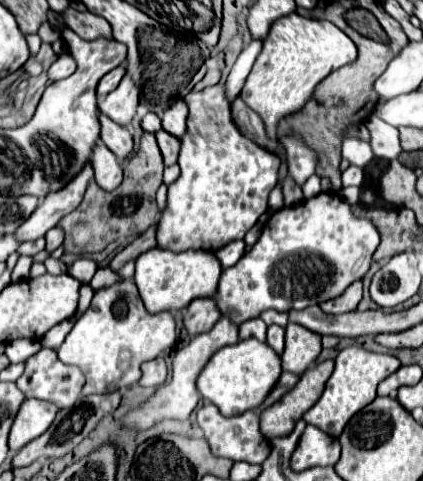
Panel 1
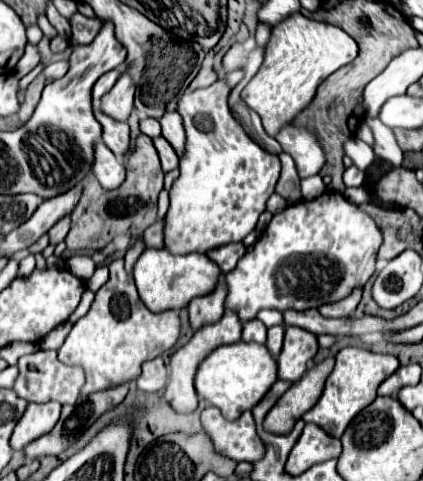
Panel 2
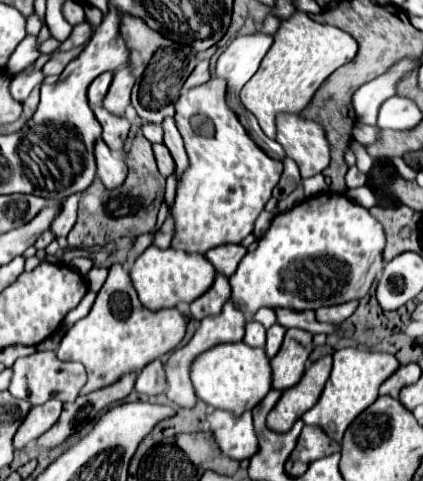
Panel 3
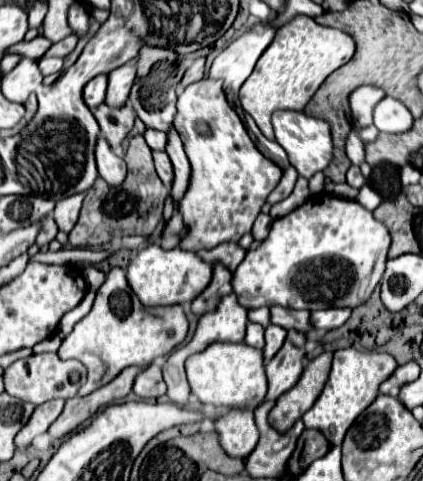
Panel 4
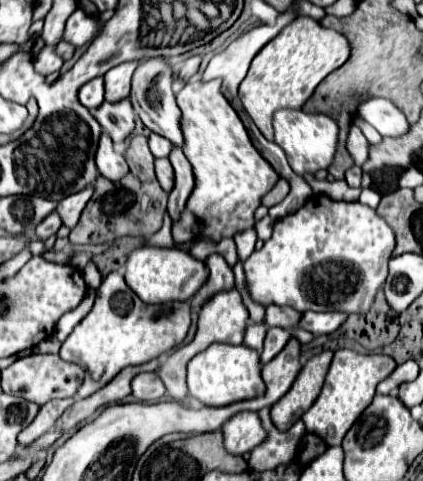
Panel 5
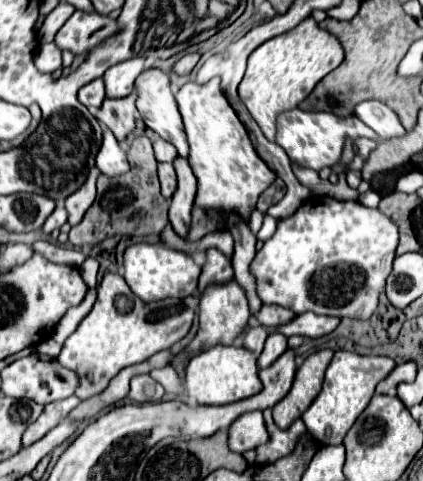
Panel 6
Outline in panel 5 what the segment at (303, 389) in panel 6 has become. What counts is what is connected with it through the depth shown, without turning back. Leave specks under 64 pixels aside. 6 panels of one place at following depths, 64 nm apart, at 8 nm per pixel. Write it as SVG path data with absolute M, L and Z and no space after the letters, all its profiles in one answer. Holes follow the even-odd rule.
M324 350L318 356L310 358L306 366L300 370L296 382L292 384L290 392L284 394L270 412L270 418L278 430L288 430L294 422L302 418L302 414L314 404L318 398L326 372L332 362L332 352Z

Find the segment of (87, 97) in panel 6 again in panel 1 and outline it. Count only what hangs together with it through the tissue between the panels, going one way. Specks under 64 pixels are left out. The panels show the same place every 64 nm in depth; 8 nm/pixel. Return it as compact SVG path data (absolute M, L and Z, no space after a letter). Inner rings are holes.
M120 64L114 70L110 70L108 74L104 74L102 80L100 80L100 84L98 84L98 96L102 98L102 96L110 94L120 84L120 80L124 78L124 74L126 74L126 64Z

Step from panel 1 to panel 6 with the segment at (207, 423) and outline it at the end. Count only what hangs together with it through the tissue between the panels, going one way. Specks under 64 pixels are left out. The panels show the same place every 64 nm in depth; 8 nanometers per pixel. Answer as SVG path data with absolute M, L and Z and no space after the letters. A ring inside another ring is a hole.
M248 412L238 416L228 428L228 448L232 452L244 454L246 450L254 450L269 439L262 412Z

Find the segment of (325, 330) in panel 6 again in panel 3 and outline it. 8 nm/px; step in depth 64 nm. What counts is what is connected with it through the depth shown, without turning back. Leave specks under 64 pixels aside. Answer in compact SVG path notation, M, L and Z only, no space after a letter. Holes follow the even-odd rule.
M350 300L344 304L336 304L336 306L324 306L316 310L316 318L320 322L330 322L330 324L342 324L358 306L358 300Z

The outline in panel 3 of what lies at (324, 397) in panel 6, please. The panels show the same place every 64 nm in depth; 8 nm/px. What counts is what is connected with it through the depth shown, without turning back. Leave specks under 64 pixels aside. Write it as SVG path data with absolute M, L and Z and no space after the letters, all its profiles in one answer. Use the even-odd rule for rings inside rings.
M356 348L338 350L334 354L332 374L324 386L320 400L302 416L304 424L320 426L332 440L340 442L346 428L352 424L352 420L378 398L380 384L386 378L390 378L398 366L400 364L392 354L378 354L378 352L356 350Z

